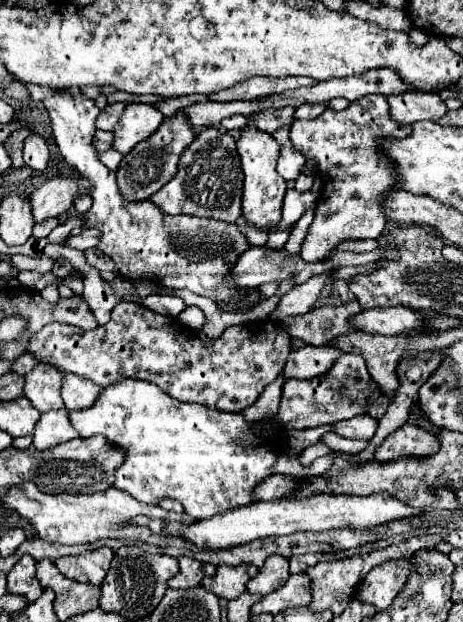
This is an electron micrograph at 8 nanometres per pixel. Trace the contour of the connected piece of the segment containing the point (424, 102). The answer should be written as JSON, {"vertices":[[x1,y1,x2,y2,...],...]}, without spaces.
{"vertices":[[405,91,399,95,389,95,387,101,389,101,391,119,405,125,415,121,425,121,425,119,439,121,447,113,447,107,437,93]]}

